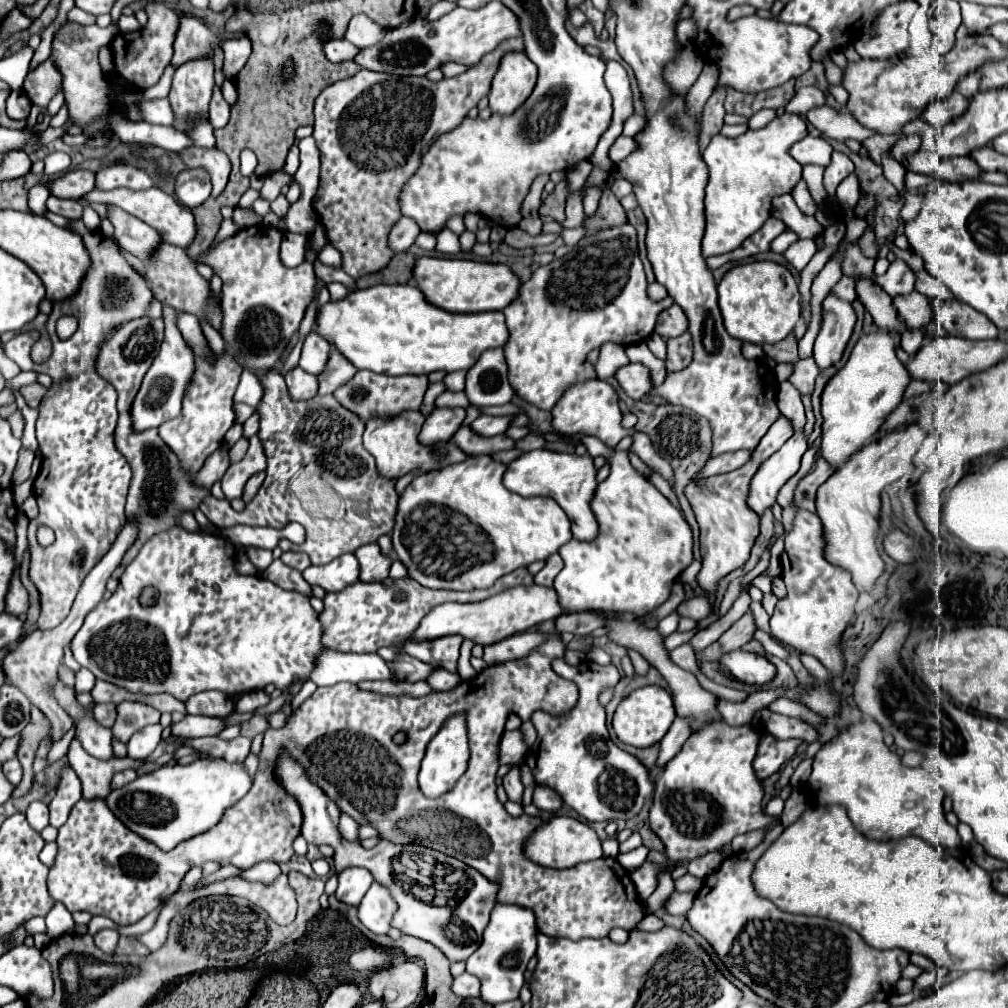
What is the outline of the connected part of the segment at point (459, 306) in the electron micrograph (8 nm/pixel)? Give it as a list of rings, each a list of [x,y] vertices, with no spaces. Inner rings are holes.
[[[418,258],[414,280],[426,300],[448,312],[488,312],[504,310],[520,296],[522,280],[508,264],[490,264],[452,258]]]

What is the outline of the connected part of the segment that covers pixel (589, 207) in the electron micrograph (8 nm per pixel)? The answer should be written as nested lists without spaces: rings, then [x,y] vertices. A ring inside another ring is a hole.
[[[592,188],[592,190],[588,190],[588,194],[584,196],[584,212],[586,212],[586,216],[594,214],[594,208],[598,208],[598,198],[600,198],[600,194],[602,194],[600,188]]]

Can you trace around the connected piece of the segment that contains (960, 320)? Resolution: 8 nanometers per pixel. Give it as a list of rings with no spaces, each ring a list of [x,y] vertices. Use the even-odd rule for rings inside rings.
[[[934,300],[934,310],[936,310],[936,322],[950,336],[988,340],[988,338],[996,338],[1000,334],[998,326],[994,326],[994,322],[990,322],[990,318],[986,318],[978,310],[972,310],[964,302]]]

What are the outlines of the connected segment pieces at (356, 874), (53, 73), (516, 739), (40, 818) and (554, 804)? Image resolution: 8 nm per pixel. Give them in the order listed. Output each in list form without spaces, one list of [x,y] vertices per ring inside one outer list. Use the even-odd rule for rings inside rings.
[[[346,868],[338,874],[336,898],[346,904],[358,906],[360,900],[364,898],[364,894],[368,892],[372,880],[374,878],[366,868]]]
[[[48,58],[44,64],[38,66],[36,72],[28,74],[28,78],[24,82],[24,94],[30,98],[32,104],[46,108],[58,86],[62,86],[60,74],[52,66],[52,58]]]
[[[522,730],[504,732],[500,740],[500,764],[522,764],[524,756],[528,752],[528,746],[524,742]]]
[[[32,802],[26,810],[26,818],[30,822],[30,826],[36,832],[42,832],[48,826],[48,818],[50,818],[50,810],[44,802]]]
[[[536,786],[532,804],[540,810],[556,810],[558,808],[558,796],[548,786]]]

